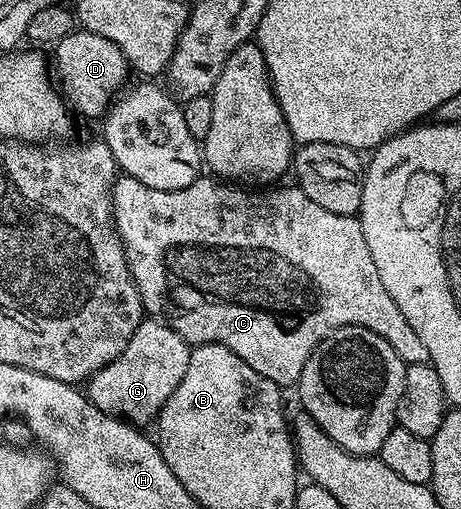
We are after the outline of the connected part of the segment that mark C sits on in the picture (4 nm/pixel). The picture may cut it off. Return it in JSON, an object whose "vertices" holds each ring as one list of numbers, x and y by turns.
{"vertices":[[122,175,115,180,112,190,112,204,114,206,114,228,118,230,118,238,122,240,122,250,126,252,126,262,128,271,132,275,135,285,138,287,138,294,142,300,143,310,155,318,161,319,167,325,171,325,187,345,223,345,232,350,252,371,260,371,264,379,272,379,280,387,297,386,300,375,304,371,304,363,308,363,308,355,318,346,322,340,332,331,336,331,341,325,359,325,368,327,376,331,400,355,400,359,407,365,415,365,427,360,426,348,420,340,420,335,412,331,412,326,408,324,408,319,400,315,400,307,384,291,384,283,380,283,380,271,376,271,376,263,372,263,372,251,368,251,368,242,364,239,362,222,357,216,348,214,337,214,328,211,325,207,320,207,314,203,299,187,292,189,276,189,270,187,265,190,266,194,261,197,258,193,246,187,235,187,230,183,223,183,210,175,199,176,188,187,180,191,156,191,152,187,144,187,136,179]]}

